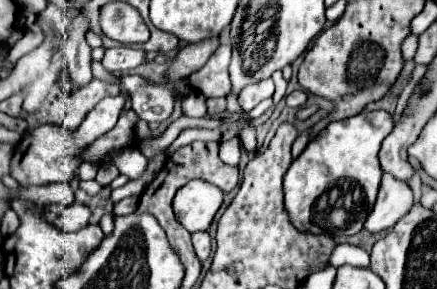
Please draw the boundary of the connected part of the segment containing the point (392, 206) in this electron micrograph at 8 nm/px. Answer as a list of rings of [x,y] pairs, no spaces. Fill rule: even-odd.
[[[384,173],[376,205],[368,215],[364,229],[368,233],[382,233],[392,229],[396,221],[408,213],[410,205],[412,205],[412,189],[404,181],[398,181],[394,177],[388,177],[388,173]]]

